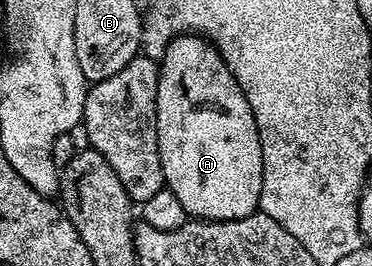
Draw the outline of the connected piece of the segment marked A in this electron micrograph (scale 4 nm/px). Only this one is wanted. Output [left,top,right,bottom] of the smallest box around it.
[157,34,263,222]

